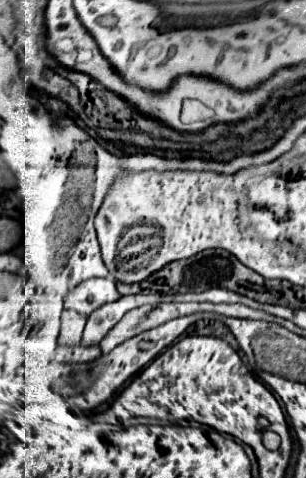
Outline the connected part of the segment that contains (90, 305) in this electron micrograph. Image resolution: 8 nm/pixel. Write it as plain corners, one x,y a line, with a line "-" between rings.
99,278
99,280
85,280
79,288
71,290
65,298
65,308
75,310
83,316
89,316
97,308
101,308
107,302
119,300
119,292
115,288
115,282
111,278

